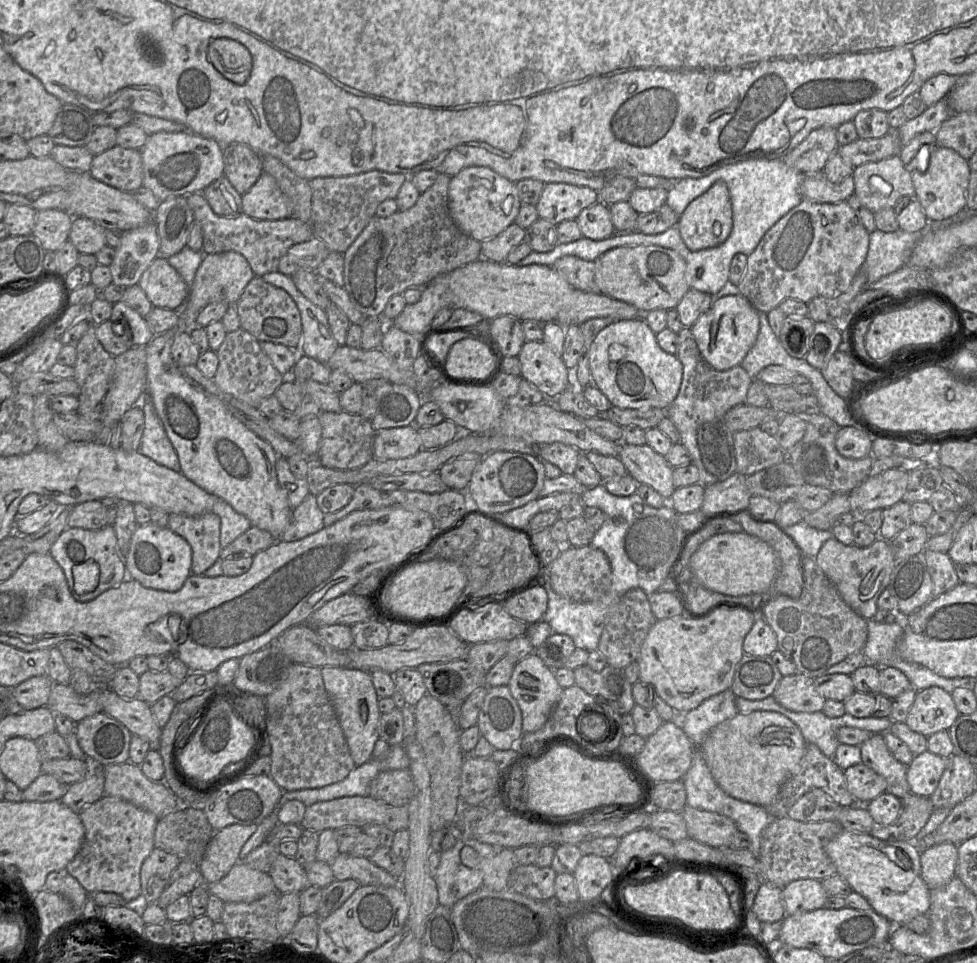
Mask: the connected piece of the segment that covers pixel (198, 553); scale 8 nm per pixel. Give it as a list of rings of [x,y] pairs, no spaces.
[[[214,513],[198,516],[169,514],[171,531],[183,537],[192,549],[191,572],[203,575],[220,557],[220,517]]]

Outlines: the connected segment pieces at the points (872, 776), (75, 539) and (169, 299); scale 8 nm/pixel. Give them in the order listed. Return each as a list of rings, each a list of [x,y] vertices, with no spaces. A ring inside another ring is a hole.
[[[862,762],[847,768],[844,776],[856,804],[867,804],[887,791],[886,780]]]
[[[106,525],[99,530],[67,527],[52,545],[49,553],[63,569],[73,597],[80,602],[88,602],[95,599],[106,590],[119,586],[128,577],[125,562],[119,553],[113,525]],[[88,562],[95,562],[98,565],[99,580],[93,591],[82,594],[81,597],[78,594],[74,594],[73,570]]]
[[[157,256],[143,272],[138,286],[144,291],[153,307],[181,309],[188,298],[188,286],[168,259]]]

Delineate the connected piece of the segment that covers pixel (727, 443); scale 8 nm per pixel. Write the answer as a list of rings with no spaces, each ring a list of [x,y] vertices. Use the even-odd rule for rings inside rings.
[[[690,327],[677,333],[677,358],[683,365],[679,392],[666,409],[668,417],[680,434],[680,444],[689,452],[691,463],[699,470],[699,483],[708,486],[729,478],[736,471],[734,433],[724,423],[728,410],[745,403],[753,378],[741,366],[716,370],[702,357]]]

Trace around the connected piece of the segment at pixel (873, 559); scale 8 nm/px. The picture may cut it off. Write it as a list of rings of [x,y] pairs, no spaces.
[[[833,537],[822,545],[815,561],[851,609],[866,620],[874,618],[878,598],[887,588],[896,565],[889,541],[878,537],[872,545],[858,547],[855,544],[844,545]]]

